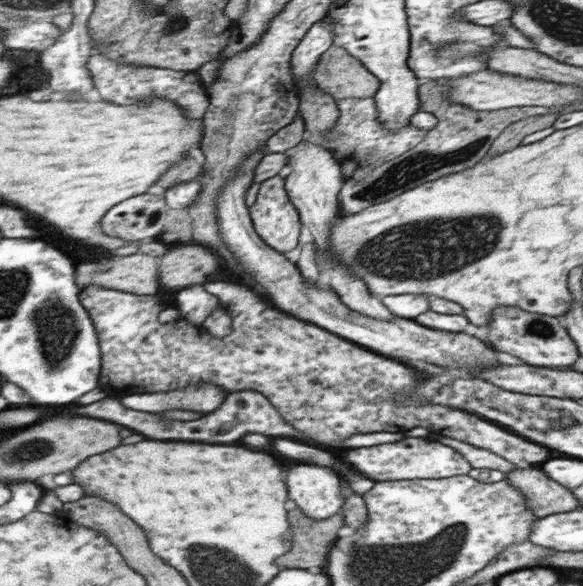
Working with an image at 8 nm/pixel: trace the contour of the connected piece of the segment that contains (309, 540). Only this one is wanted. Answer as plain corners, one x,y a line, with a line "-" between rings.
294,511
294,513
290,513
290,525
294,525
294,549
290,549
290,553
286,553
284,557
281,556
277,560
278,565
290,567
290,569
314,568
323,570
324,565
329,561
330,549
337,542
337,531
345,525
344,515
338,513
336,516
328,517
328,519
312,519
312,523
306,527
304,514
300,511

